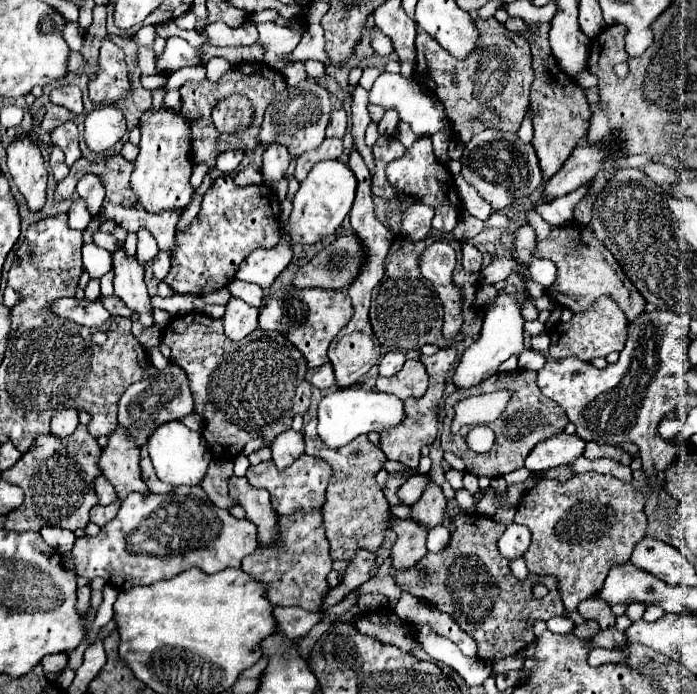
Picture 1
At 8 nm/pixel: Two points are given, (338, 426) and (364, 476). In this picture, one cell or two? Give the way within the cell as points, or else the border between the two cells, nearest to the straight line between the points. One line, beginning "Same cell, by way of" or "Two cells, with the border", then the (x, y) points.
Two cells, with the border (317, 417), (318, 435), (322, 439), (323, 444), (332, 449), (345, 447), (356, 437), (367, 434)

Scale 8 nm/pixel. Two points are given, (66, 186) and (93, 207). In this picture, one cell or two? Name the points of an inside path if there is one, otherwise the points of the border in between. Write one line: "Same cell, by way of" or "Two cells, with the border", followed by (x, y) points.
Two cells, with the border (74, 194), (78, 181), (80, 181), (80, 179), (84, 175), (97, 175), (102, 180), (106, 192), (103, 204)

